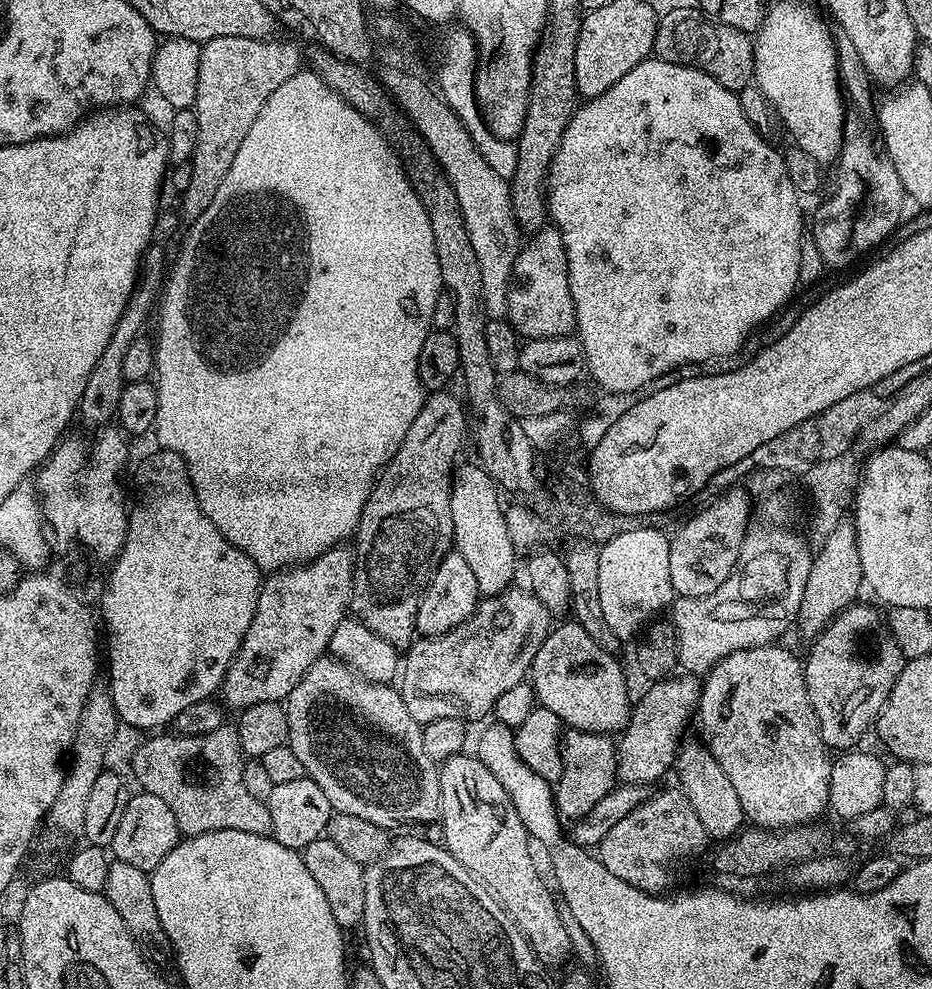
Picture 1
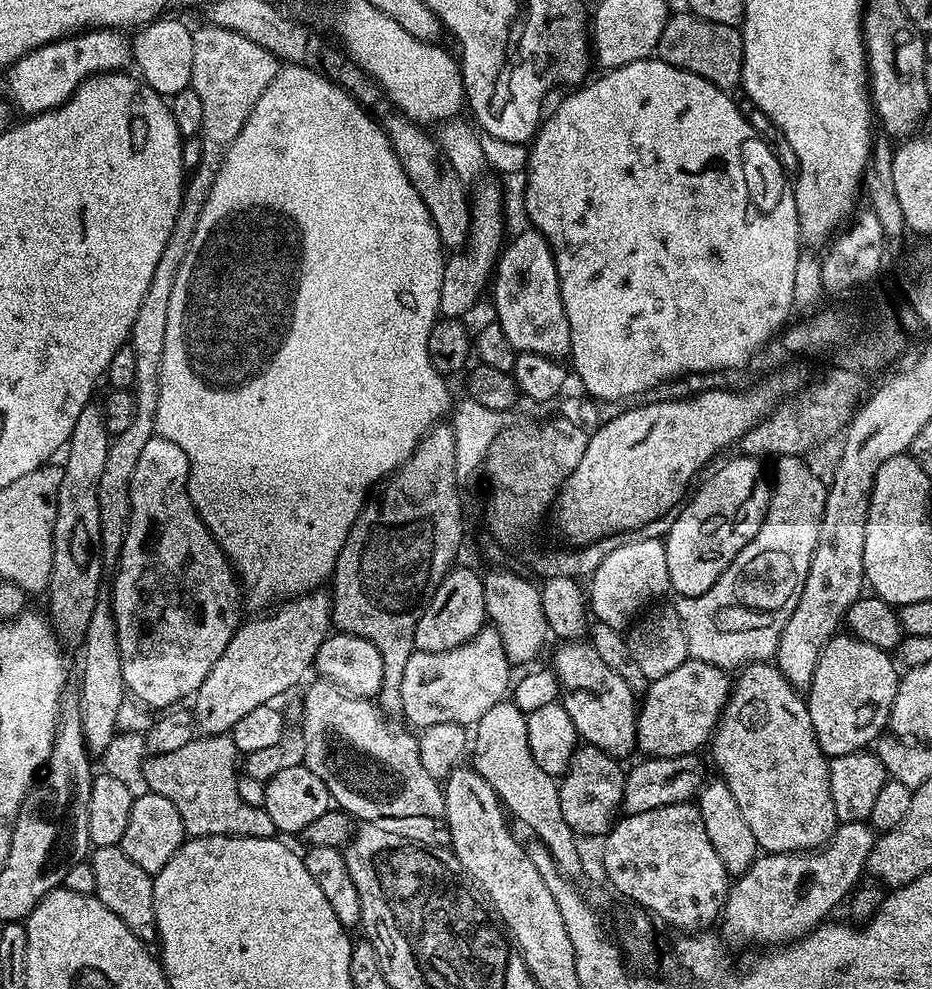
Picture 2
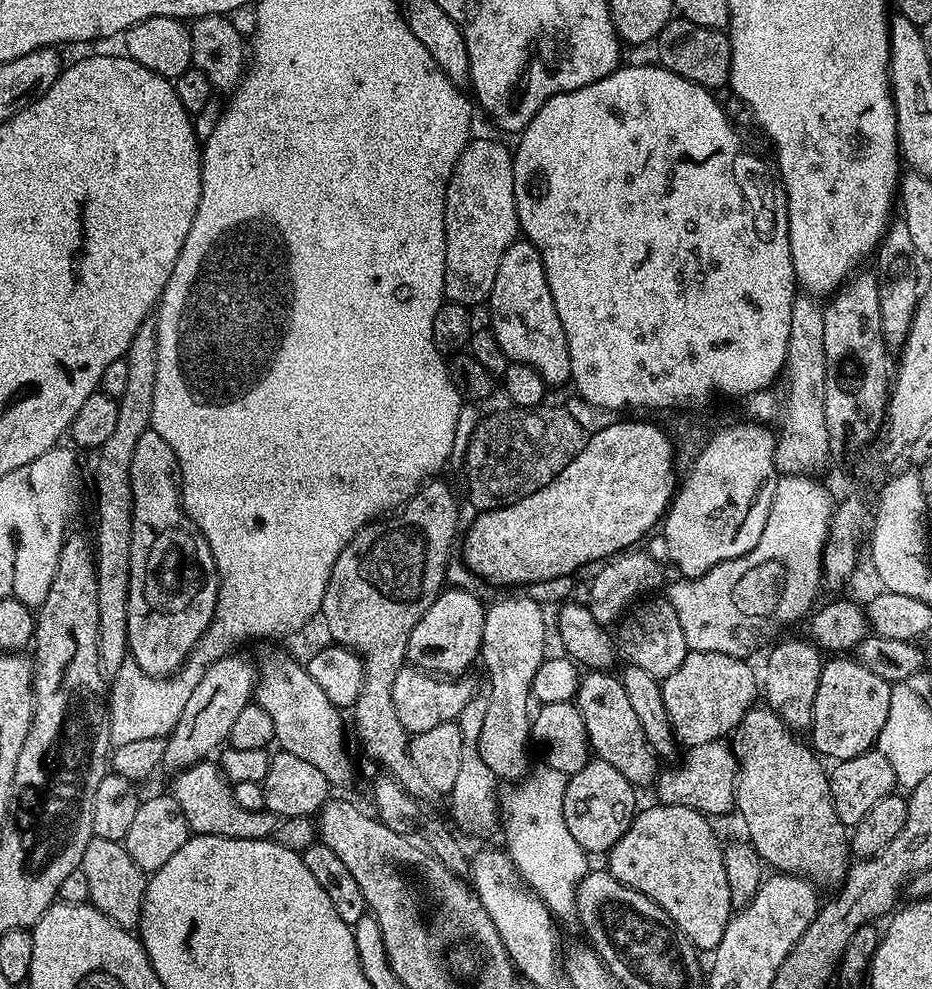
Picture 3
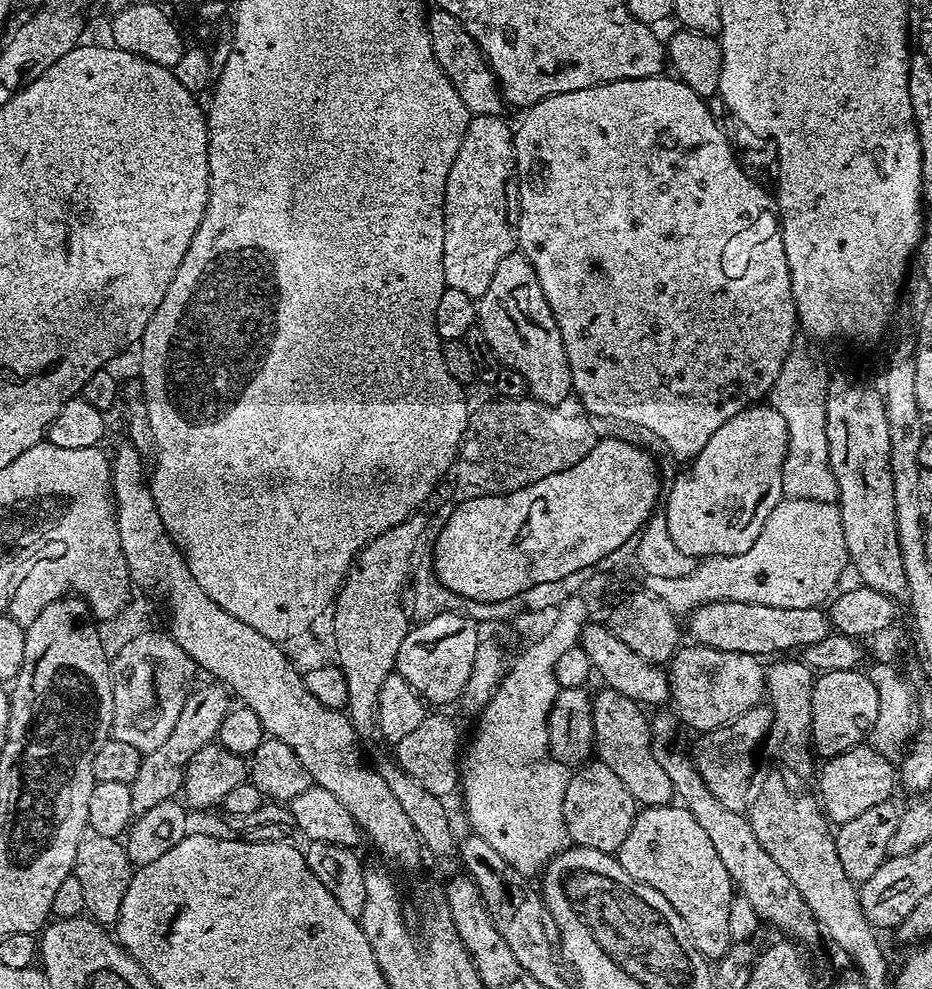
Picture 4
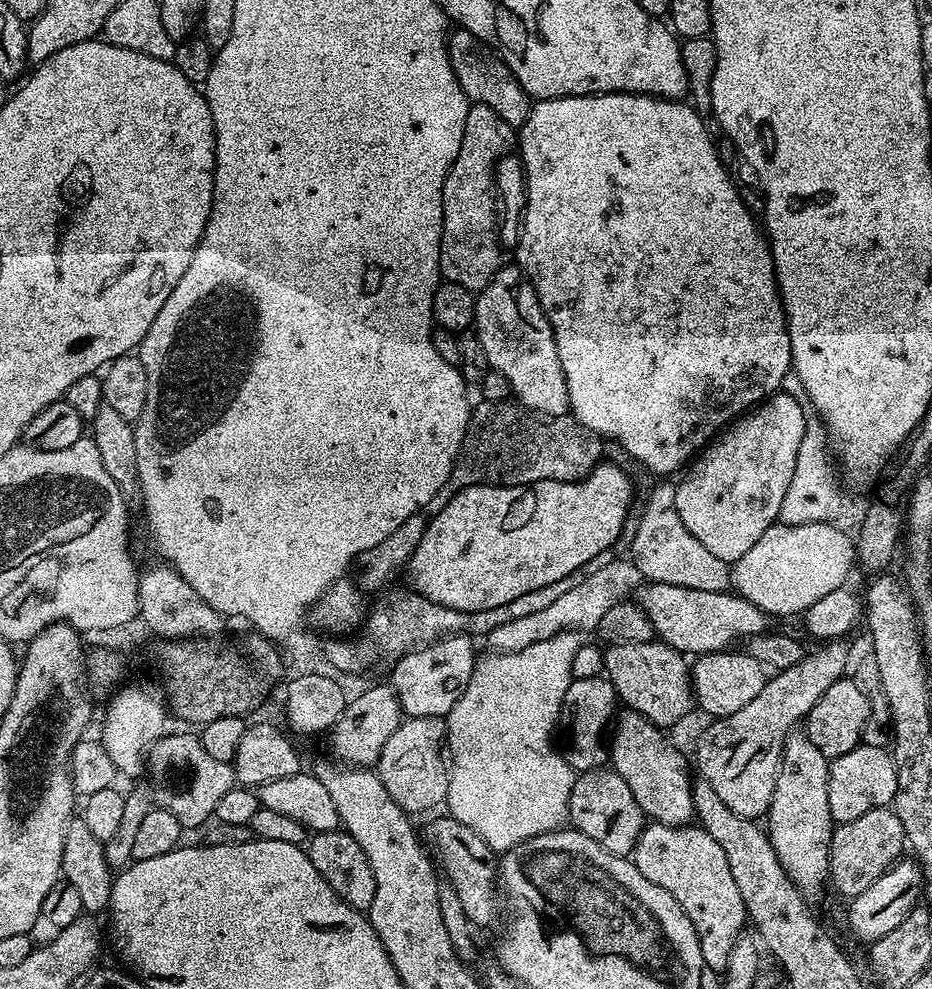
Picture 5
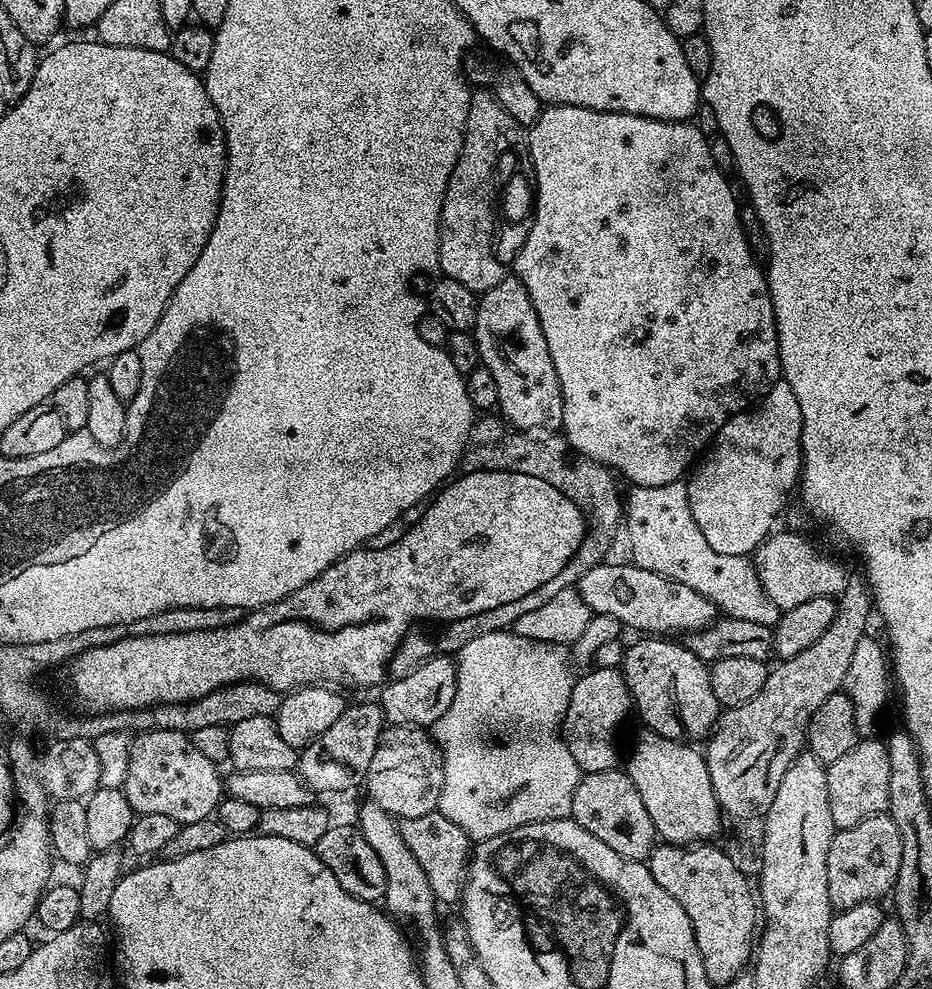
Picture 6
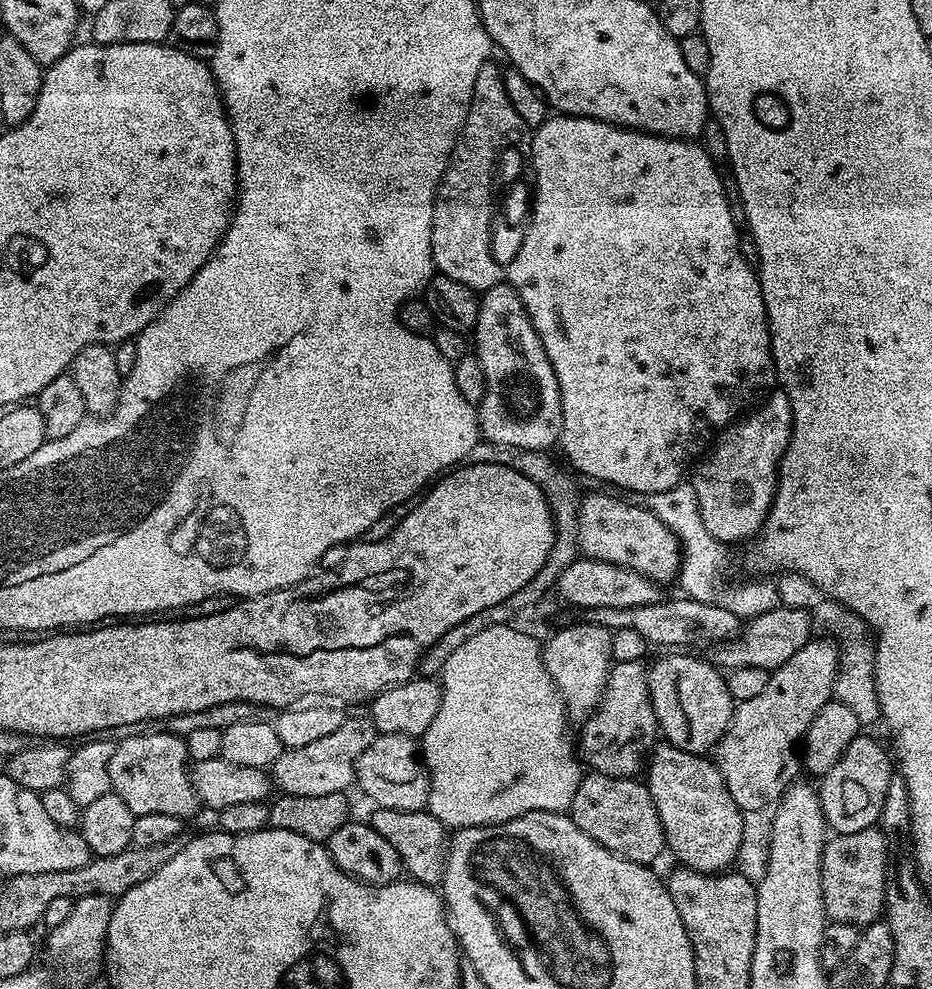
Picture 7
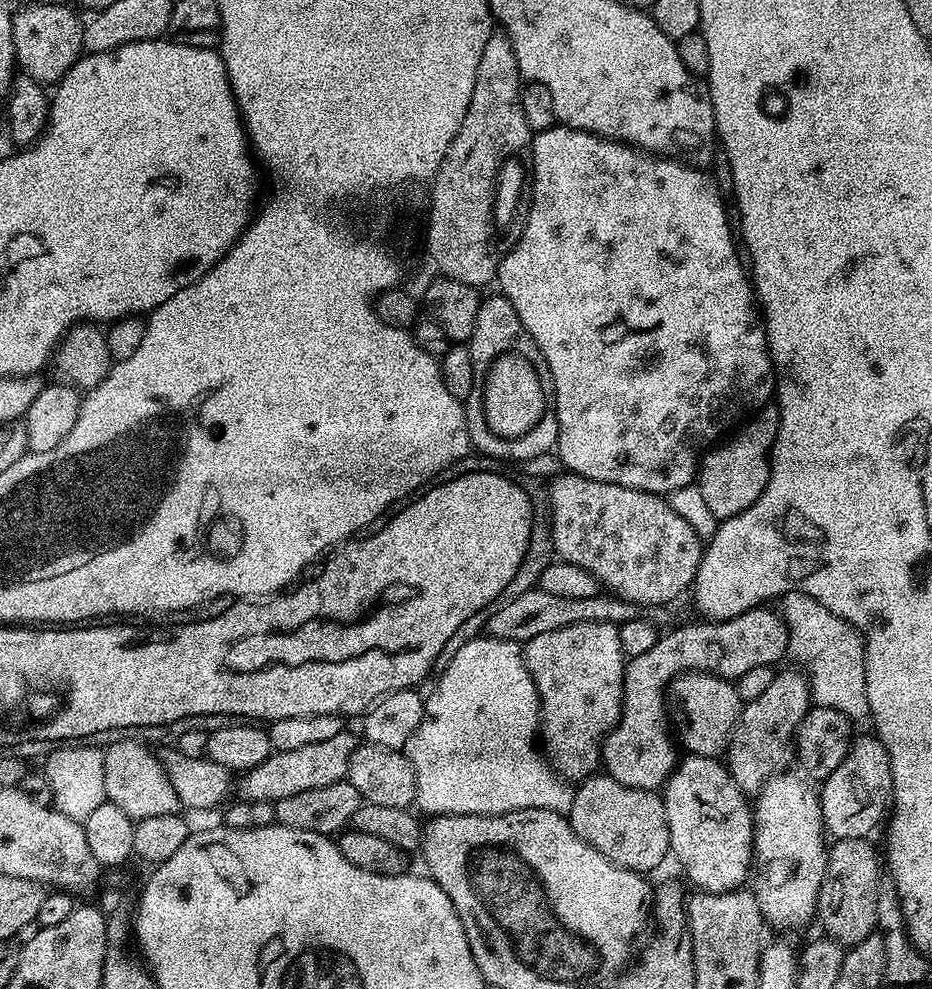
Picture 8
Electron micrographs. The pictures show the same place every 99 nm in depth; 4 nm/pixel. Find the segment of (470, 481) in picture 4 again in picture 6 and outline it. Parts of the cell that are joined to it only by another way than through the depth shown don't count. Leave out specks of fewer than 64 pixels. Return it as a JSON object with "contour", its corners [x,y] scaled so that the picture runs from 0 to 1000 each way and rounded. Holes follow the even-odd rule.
{"contour":[[[516,420],[506,430],[502,452],[498,454],[496,462],[496,473],[498,477],[573,479],[573,483],[590,487],[594,495],[603,495],[612,508],[620,511],[629,523],[630,533],[636,539],[653,540],[661,533],[666,533],[667,497],[661,494],[662,482],[647,469],[616,456],[600,436],[587,433],[555,435],[542,428],[535,420]]]}

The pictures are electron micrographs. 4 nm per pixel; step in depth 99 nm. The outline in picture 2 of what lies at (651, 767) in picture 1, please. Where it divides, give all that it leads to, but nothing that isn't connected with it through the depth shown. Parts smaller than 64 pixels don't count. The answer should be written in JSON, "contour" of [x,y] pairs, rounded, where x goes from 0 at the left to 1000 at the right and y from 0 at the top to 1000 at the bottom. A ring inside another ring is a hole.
{"contour":[[[738,666],[727,673],[727,677],[719,677],[710,686],[698,689],[685,712],[682,722],[682,756],[691,759],[695,766],[706,764],[741,764],[750,761],[751,755],[763,749],[764,741],[768,739],[768,731],[777,721],[783,699],[783,684],[778,676],[766,673],[762,669]]]}

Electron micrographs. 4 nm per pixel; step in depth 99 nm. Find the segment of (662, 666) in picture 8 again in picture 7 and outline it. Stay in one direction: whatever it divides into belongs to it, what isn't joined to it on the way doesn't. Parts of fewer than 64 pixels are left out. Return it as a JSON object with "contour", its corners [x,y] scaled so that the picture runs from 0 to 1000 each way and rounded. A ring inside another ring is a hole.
{"contour":[[[838,613],[826,617],[826,621],[818,621],[802,628],[788,646],[763,652],[762,667],[777,677],[796,673],[813,673],[827,677],[839,673],[839,669],[847,665],[852,665],[852,661],[856,661],[856,657],[861,657],[861,653],[865,653],[865,649],[872,646],[872,643],[873,632],[865,617]],[[691,667],[658,670],[656,677],[652,678],[650,694],[647,702],[644,703],[642,714],[636,718],[634,724],[626,729],[623,736],[627,737],[622,740],[620,760],[626,771],[630,776],[632,772],[632,778],[635,781],[644,781],[647,785],[672,785],[675,787],[682,787],[688,784],[689,778],[706,748],[704,723],[702,722],[702,714],[697,710],[697,698],[695,697],[695,675]]]}

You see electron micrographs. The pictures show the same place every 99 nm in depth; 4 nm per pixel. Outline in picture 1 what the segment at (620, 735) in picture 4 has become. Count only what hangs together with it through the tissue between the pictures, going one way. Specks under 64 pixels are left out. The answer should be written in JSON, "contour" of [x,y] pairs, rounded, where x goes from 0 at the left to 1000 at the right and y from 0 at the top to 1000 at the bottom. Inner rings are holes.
{"contour":[[[617,629],[598,630],[571,667],[569,691],[578,715],[594,718],[602,733],[626,740],[664,742],[674,733],[679,705],[674,705],[674,688],[662,664],[646,657],[633,641]]]}

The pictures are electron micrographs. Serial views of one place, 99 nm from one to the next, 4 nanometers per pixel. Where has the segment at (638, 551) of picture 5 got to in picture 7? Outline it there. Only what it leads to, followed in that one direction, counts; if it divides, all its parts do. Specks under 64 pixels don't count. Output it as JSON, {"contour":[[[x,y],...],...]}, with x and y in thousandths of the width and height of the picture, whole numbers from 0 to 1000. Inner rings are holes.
{"contour":[[[733,485],[719,495],[696,498],[691,506],[704,523],[708,524],[730,546],[731,566],[727,590],[739,606],[770,611],[795,627],[804,628],[818,621],[826,621],[826,617],[838,614],[837,597],[827,585],[803,586],[792,593],[777,593],[777,572],[779,570],[778,553],[765,544],[762,536],[754,531],[752,516],[749,515],[749,502],[739,486]]]}

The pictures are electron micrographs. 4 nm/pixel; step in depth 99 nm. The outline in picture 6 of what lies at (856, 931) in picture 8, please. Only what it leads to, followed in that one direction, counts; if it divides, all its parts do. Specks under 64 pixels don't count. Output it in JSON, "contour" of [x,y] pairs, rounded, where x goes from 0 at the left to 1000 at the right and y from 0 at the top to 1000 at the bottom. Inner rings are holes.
{"contour":[[[945,823],[925,827],[921,835],[903,837],[896,841],[891,851],[891,863],[886,868],[886,892],[891,900],[891,912],[894,919],[900,920],[921,916],[925,912],[940,912],[958,901],[964,888],[964,876],[968,876],[968,843],[964,843],[964,835],[959,835],[956,825]]]}

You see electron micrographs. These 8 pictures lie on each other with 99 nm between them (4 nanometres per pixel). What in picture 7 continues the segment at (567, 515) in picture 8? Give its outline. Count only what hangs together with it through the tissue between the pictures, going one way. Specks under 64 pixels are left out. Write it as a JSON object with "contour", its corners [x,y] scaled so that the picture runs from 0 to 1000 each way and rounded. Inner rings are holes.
{"contour":[[[635,497],[626,503],[620,515],[622,535],[621,557],[634,566],[645,566],[680,576],[703,590],[716,592],[716,586],[724,587],[730,580],[731,552],[719,532],[703,522],[690,509],[677,510],[674,506],[664,506],[661,502],[651,502],[648,497]]]}

